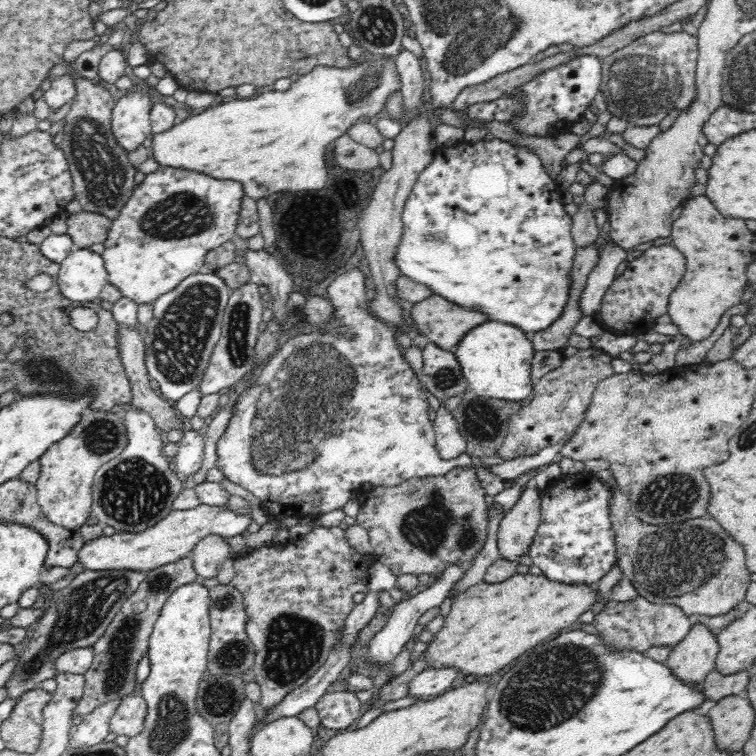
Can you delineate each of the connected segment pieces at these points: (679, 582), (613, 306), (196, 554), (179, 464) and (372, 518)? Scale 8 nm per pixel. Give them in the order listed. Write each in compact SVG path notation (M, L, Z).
M613 484L610 518L615 530L617 565L623 576L630 579L640 597L653 604L678 606L689 617L723 615L745 601L751 580L750 572L746 568L744 548L712 516L688 519L676 526L649 525L632 512L629 498Z
M660 242L648 248L640 256L632 259L620 276L614 278L602 297L600 308L593 315L596 323L613 332L629 332L636 335L651 329L656 318L668 312L669 296L684 276L685 266L685 256L673 244Z
M209 534L194 545L190 554L198 579L204 580L218 576L222 563L231 558L230 545L226 540L227 538L218 534Z
M189 428L180 441L178 454L174 456L176 471L184 476L192 476L203 468L205 460L205 438Z
M460 466L450 470L450 472L443 475L430 475L427 477L412 477L402 481L396 486L383 486L383 487L371 487L369 490L364 491L360 495L360 508L357 514L357 524L362 528L365 528L370 535L370 544L372 545L373 552L375 556L378 556L377 560L380 561L384 566L387 566L392 573L396 576L401 574L413 574L414 576L420 576L420 574L429 574L433 578L436 578L450 566L450 564L459 564L460 566L465 566L465 568L470 568L472 560L476 558L476 555L482 547L484 542L486 542L486 536L488 536L488 522L490 522L489 508L486 506L486 496L487 492L484 487L480 484L480 479L478 479L477 468L473 466Z

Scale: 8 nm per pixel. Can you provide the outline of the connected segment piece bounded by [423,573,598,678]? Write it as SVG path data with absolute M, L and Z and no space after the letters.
M513 574L510 578L496 584L480 582L455 596L452 608L444 618L442 628L428 642L424 657L428 667L456 667L464 678L469 674L491 675L510 664L520 655L528 653L536 645L554 638L564 628L572 626L580 615L592 610L597 602L596 585L564 583L554 581L546 575Z

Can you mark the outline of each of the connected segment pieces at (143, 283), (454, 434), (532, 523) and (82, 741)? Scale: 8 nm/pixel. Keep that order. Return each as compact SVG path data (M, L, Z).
M161 166L156 172L146 174L142 183L133 188L120 216L112 220L103 242L105 250L101 257L109 282L120 289L122 296L138 304L153 303L161 294L175 289L187 276L198 273L209 250L218 248L235 235L244 195L240 182L212 178L193 170Z
M443 402L435 412L433 421L436 433L436 448L440 457L448 462L457 462L467 448L467 440L460 434L453 412L444 407Z
M531 483L529 486L521 491L518 501L514 506L507 511L499 523L499 530L497 533L497 546L499 549L500 558L516 561L519 563L519 558L523 554L528 554L528 547L532 544L533 536L536 534L538 525L541 521L541 491Z
M122 699L105 702L92 712L82 717L79 725L74 726L70 736L70 746L78 748L83 746L94 746L103 740L110 731L110 718L118 710Z

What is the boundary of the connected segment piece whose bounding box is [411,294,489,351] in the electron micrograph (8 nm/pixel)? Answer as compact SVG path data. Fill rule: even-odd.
M436 294L425 298L422 302L414 303L411 316L414 321L412 324L416 326L419 333L446 351L453 351L472 328L489 321L486 313L460 306Z

